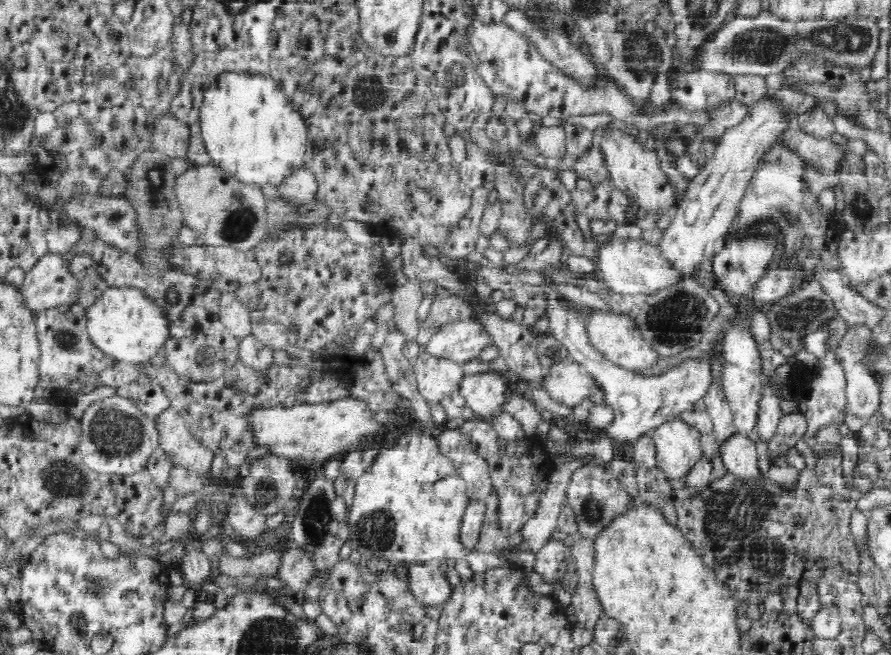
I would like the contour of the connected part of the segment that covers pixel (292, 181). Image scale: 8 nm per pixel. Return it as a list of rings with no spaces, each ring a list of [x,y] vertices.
[[[304,167],[296,170],[296,172],[292,172],[292,174],[277,187],[278,196],[280,196],[284,202],[301,204],[307,208],[315,205],[317,180],[313,172]]]

